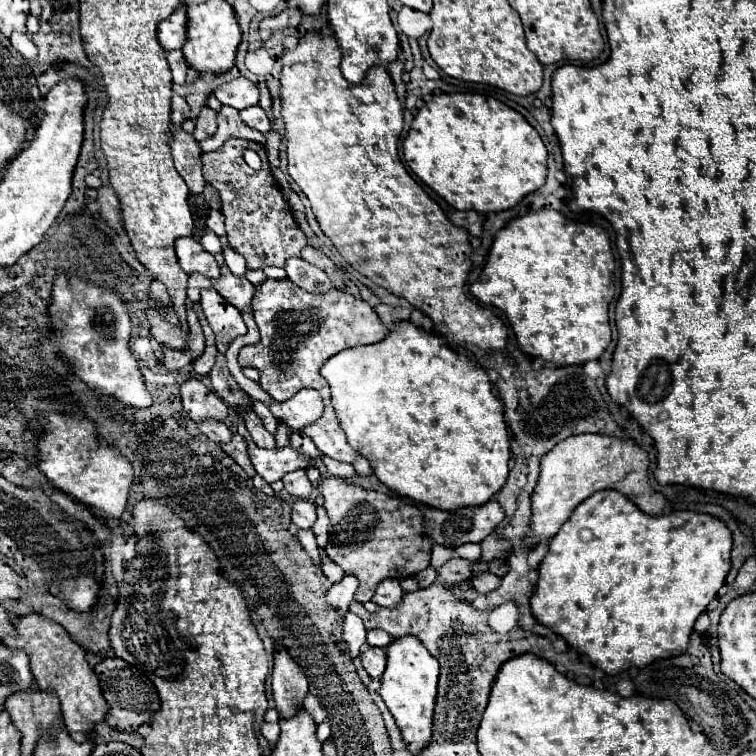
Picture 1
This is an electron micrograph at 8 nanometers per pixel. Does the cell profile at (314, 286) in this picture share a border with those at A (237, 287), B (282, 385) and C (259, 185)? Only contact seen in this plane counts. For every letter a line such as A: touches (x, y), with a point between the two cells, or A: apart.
A: apart
B: touches (307, 290)
C: touches (290, 257)

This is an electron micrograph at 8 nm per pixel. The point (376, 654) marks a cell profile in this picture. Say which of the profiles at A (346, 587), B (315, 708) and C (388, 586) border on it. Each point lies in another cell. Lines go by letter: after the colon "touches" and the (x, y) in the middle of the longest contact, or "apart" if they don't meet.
A: apart
B: apart
C: apart

